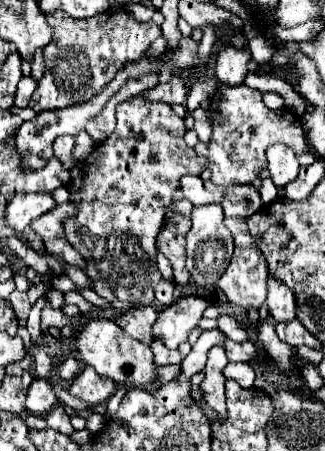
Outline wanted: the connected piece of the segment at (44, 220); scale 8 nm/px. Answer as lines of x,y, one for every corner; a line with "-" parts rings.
73,202
59,204
55,210
51,210
45,216
39,216
29,224
29,228
43,238
43,244
51,252
59,252
59,260
69,262
77,268
85,268
85,258
65,240
63,222
77,214
77,206

